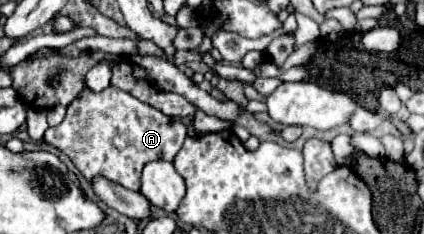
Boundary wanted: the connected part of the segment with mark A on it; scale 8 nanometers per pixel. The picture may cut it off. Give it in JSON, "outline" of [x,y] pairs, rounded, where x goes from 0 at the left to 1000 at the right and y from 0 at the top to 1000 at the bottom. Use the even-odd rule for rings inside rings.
{"outline":[[[257,368],[252,385],[243,385],[233,402],[215,402],[215,385],[200,376],[186,402],[186,419],[158,453],[153,513],[139,538],[116,547],[106,564],[101,598],[111,615],[120,615],[125,632],[144,641],[149,658],[158,658],[167,675],[167,692],[182,709],[182,726],[205,769],[215,769],[224,744],[233,744],[233,752],[248,752],[267,778],[281,778],[285,795],[295,795],[304,812],[328,812],[328,761],[333,761],[337,709],[347,692],[361,692],[361,684],[403,684],[408,692],[413,658],[432,624],[436,581],[441,581],[441,547],[432,521],[399,504],[389,487],[375,487],[375,470],[328,436],[309,402],[300,402],[290,385],[271,385],[267,368]]]}

